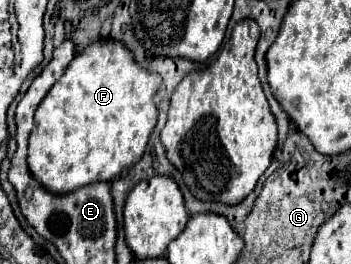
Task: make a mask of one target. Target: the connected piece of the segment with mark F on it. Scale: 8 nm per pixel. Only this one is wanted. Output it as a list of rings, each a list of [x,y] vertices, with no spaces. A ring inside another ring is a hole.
[[[100,40],[74,56],[66,74],[52,86],[34,116],[34,130],[28,140],[28,168],[40,186],[52,194],[74,192],[94,182],[112,182],[124,170],[134,166],[150,140],[158,122],[158,110],[152,100],[160,86],[158,74],[140,68],[132,52],[114,40]]]

